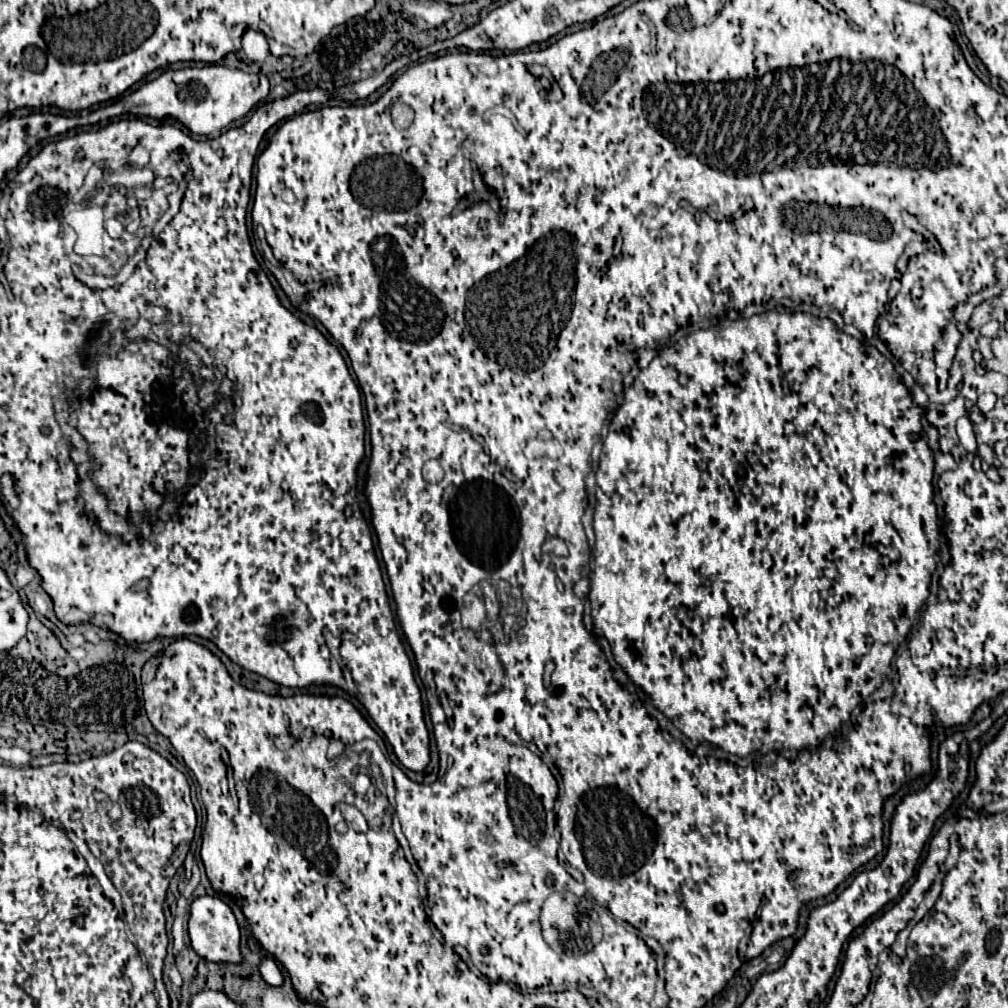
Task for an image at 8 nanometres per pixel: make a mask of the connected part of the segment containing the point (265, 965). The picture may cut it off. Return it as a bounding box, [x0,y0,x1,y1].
[259,957,284,986]

